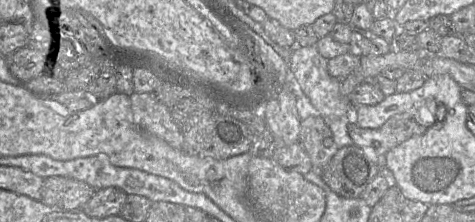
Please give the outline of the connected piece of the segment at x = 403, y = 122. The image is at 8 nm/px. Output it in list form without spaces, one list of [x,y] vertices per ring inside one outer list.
[[[414,105],[409,111],[390,117],[377,129],[362,128],[356,122],[349,123],[348,134],[355,145],[375,156],[381,169],[379,173],[387,174],[386,153],[413,135],[425,133],[428,127],[420,120]]]

